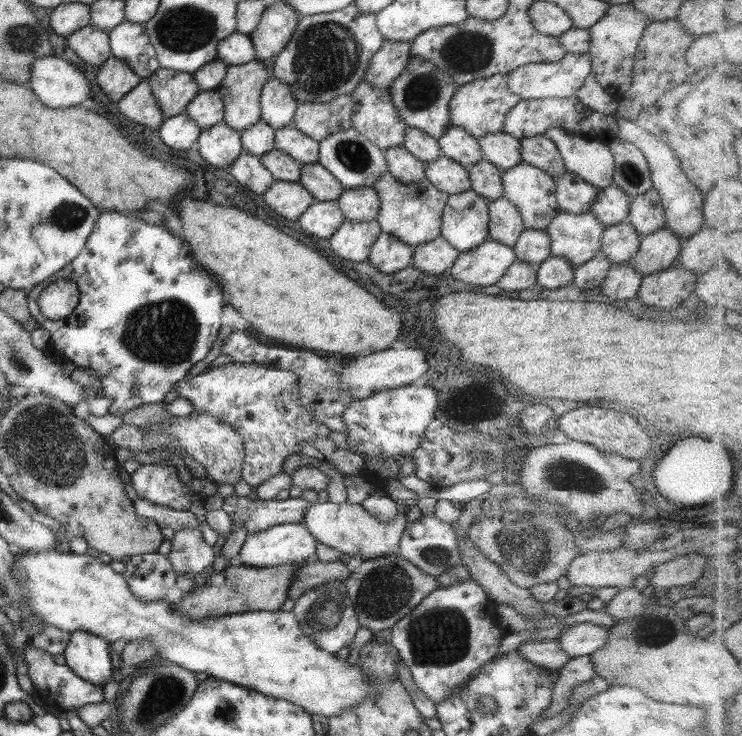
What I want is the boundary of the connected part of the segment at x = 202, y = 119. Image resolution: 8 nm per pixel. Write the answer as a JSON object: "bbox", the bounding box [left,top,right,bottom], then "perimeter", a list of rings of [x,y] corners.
{"bbox":[184,89,224,131],"perimeter":[[[217,89],[200,91],[187,104],[184,113],[195,121],[201,131],[211,128],[214,124],[222,122],[224,110],[221,95]]]}

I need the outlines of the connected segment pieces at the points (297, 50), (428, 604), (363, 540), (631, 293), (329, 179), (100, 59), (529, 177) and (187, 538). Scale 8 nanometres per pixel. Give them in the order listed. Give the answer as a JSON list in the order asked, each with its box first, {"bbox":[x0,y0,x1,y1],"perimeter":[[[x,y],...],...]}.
[{"bbox":[271,3,384,103],"perimeter":[[[353,3],[335,12],[300,16],[289,42],[281,52],[278,52],[271,74],[273,78],[289,86],[289,92],[299,103],[327,103],[337,96],[350,94],[362,81],[369,59],[377,52],[383,41],[384,38],[375,24],[375,15],[370,12],[359,12]]]},{"bbox":[388,579,503,704],"perimeter":[[[473,579],[457,581],[445,588],[433,589],[417,606],[414,606],[403,618],[390,626],[388,643],[396,648],[398,658],[409,668],[413,684],[425,698],[437,704],[441,700],[449,700],[457,690],[457,686],[467,682],[467,676],[481,665],[495,658],[503,632],[494,624],[492,613],[487,613],[488,596]]]},{"bbox":[301,503,406,560],"perimeter":[[[311,503],[304,512],[301,522],[317,542],[341,553],[351,554],[363,560],[389,555],[396,552],[401,533],[406,527],[405,516],[398,512],[393,520],[379,522],[369,516],[360,504],[344,503]]]},{"bbox":[600,263,643,300],"perimeter":[[[630,263],[611,264],[600,285],[605,300],[635,300],[643,276],[633,270]]]},{"bbox":[298,163,343,202],"perimeter":[[[319,163],[301,164],[298,183],[318,202],[337,201],[343,191],[341,183]]]},{"bbox":[67,25,112,67],"perimeter":[[[91,25],[72,32],[67,38],[67,46],[77,54],[83,62],[99,67],[112,54],[109,48],[108,33],[97,30]]]},{"bbox":[501,161,559,230],"perimeter":[[[521,161],[519,164],[501,171],[502,196],[519,213],[524,229],[544,230],[549,222],[559,213],[556,205],[556,184],[554,177],[540,168]]]},{"bbox":[166,529,216,577],"perimeter":[[[198,529],[176,530],[170,541],[171,548],[166,557],[176,576],[183,572],[191,577],[199,574],[204,568],[211,566],[216,556],[216,550],[203,541]]]}]

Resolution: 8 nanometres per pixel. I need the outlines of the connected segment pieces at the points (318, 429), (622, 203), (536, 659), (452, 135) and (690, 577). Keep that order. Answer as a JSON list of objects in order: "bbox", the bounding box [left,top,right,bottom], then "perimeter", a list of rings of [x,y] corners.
[{"bbox":[173,363,331,487],"perimeter":[[[228,363],[209,367],[188,380],[178,380],[173,385],[173,390],[177,392],[176,398],[189,400],[195,411],[212,414],[218,419],[232,424],[232,427],[240,434],[245,453],[241,476],[243,482],[250,487],[257,487],[270,476],[277,474],[285,457],[293,452],[299,453],[300,445],[303,442],[311,444],[315,437],[327,437],[331,431],[326,426],[319,424],[306,408],[300,406],[297,377],[288,370],[263,368],[255,363]]]},{"bbox":[589,184,630,227],"perimeter":[[[611,184],[599,190],[589,212],[604,227],[611,227],[626,221],[630,200],[617,185]]]},{"bbox":[516,639,570,671],"perimeter":[[[527,639],[516,650],[531,664],[549,671],[559,670],[570,659],[556,639]]]},{"bbox":[437,126,483,168],"perimeter":[[[449,126],[437,142],[441,155],[458,162],[464,168],[483,159],[476,139],[462,128]]]},{"bbox":[648,554,705,588],"perimeter":[[[684,554],[669,560],[655,568],[655,572],[649,577],[648,584],[653,588],[671,588],[671,586],[685,586],[689,582],[695,582],[705,566],[705,557],[699,554]]]}]

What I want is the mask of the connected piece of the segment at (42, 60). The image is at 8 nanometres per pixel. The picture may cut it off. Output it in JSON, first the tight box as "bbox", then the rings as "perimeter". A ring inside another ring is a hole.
{"bbox":[28,54,89,108],"perimeter":[[[54,54],[37,57],[30,62],[28,87],[45,106],[65,108],[85,100],[89,86],[73,62]]]}

